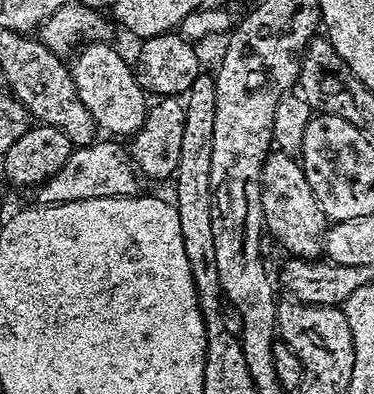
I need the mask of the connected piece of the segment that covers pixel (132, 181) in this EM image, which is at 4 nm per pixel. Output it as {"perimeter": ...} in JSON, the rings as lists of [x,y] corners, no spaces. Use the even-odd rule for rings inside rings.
{"perimeter":[[[101,139],[99,142],[73,147],[70,158],[62,162],[62,170],[55,172],[51,178],[35,189],[34,195],[37,196],[37,201],[40,204],[65,204],[82,202],[86,198],[137,195],[141,191],[141,177],[130,159],[129,149],[125,145],[123,148],[120,145],[123,143],[115,139],[104,139],[108,140]]]}

